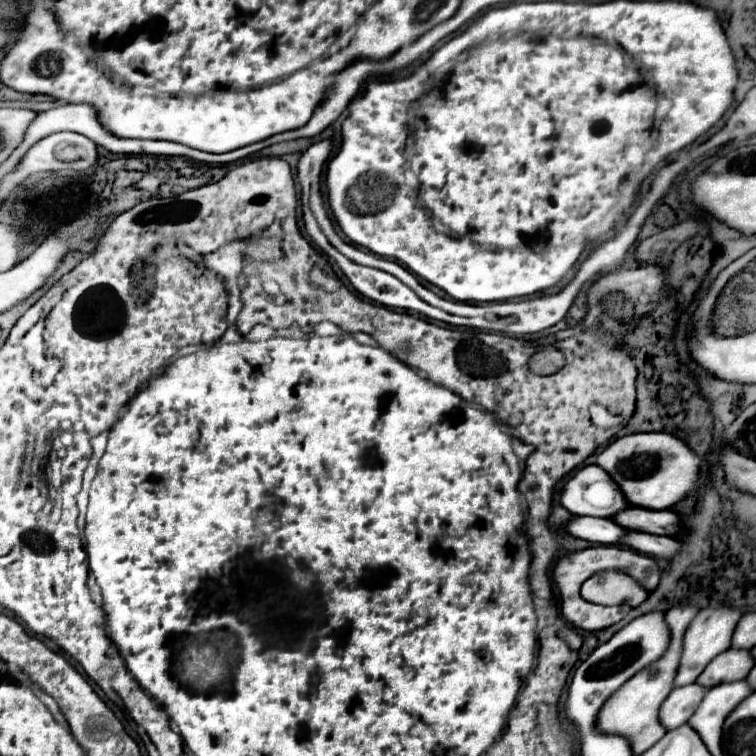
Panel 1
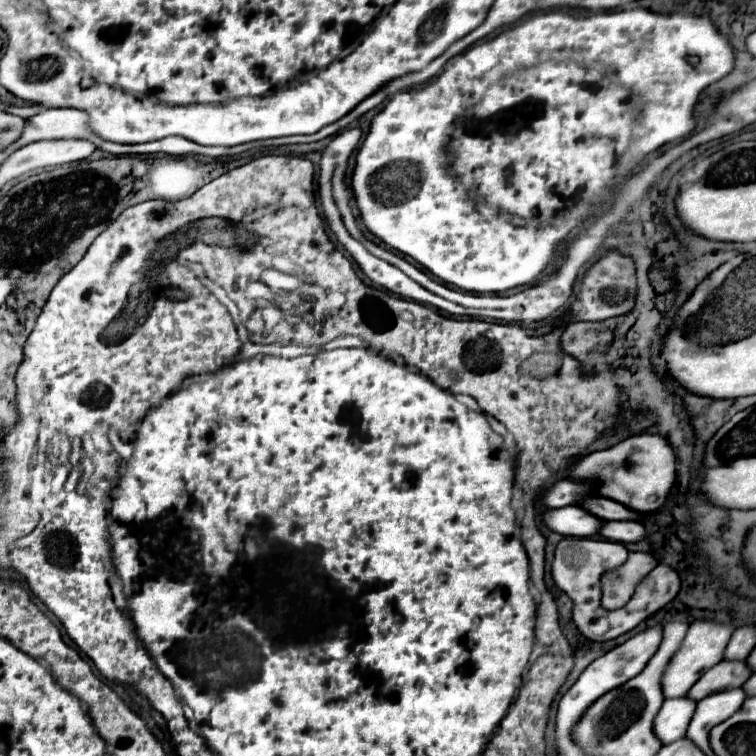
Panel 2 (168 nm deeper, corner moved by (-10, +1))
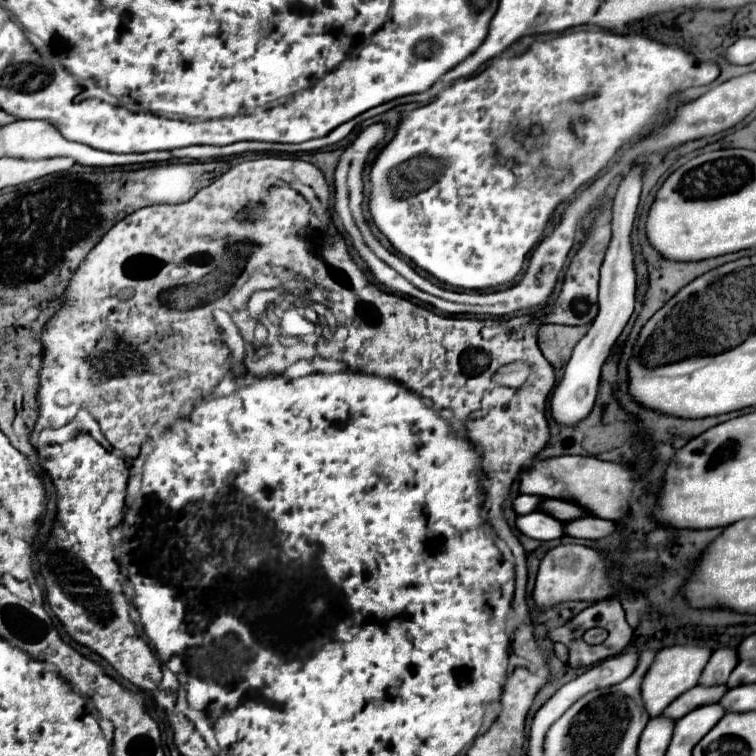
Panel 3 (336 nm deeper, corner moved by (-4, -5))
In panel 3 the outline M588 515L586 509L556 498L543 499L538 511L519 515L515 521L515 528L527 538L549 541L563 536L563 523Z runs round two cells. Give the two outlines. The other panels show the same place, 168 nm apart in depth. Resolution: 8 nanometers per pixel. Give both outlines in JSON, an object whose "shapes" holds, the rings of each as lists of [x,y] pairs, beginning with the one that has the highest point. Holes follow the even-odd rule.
{"shapes":[[[[556,498],[543,499],[538,511],[549,514],[549,516],[552,516],[555,520],[560,520],[562,523],[588,515],[586,509],[580,508],[580,506],[567,500]]],[[[534,511],[519,515],[514,521],[515,528],[527,538],[549,541],[563,536],[563,523],[544,512]]]]}

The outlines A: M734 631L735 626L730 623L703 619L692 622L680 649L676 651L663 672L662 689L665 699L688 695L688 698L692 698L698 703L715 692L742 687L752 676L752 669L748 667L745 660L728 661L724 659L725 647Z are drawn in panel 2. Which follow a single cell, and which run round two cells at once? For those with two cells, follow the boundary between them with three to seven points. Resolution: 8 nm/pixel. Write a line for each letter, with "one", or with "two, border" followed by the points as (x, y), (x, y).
A: two, border (723, 659), (707, 669), (689, 688), (686, 692), (687, 694)

